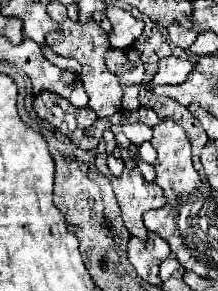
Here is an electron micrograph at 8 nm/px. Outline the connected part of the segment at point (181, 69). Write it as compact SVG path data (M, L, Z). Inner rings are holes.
M177 56L163 58L163 60L159 60L159 70L157 70L155 78L145 88L153 88L157 84L181 84L181 82L185 82L185 78L193 70L193 66L195 66L193 62L177 58Z

